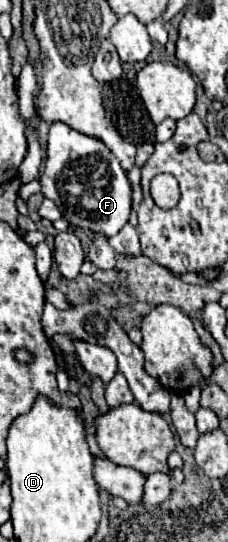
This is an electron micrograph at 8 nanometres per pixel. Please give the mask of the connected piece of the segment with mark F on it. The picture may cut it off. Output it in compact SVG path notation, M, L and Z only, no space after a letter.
M54 122L48 134L48 158L40 176L42 194L56 202L74 228L114 236L130 216L132 186L114 154L96 138L76 132L64 122Z

